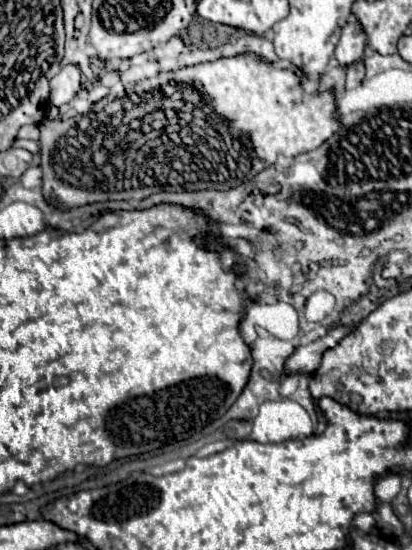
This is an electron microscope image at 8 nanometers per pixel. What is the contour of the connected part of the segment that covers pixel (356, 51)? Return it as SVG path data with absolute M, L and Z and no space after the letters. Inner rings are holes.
M354 21L354 23L348 23L342 29L342 35L340 35L340 41L336 45L334 57L336 57L338 65L348 67L348 65L356 63L358 59L362 59L364 49L366 49L364 31L360 31L360 25Z

